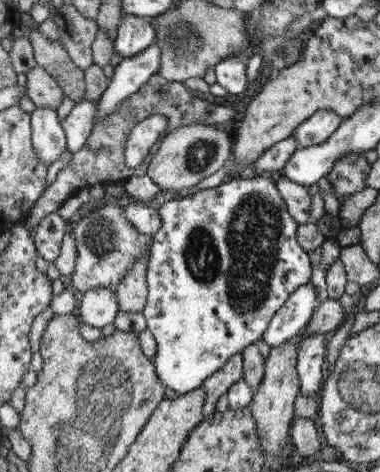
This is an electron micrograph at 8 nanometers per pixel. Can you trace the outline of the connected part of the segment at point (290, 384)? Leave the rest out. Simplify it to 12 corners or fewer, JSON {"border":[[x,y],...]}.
{"border":[[322,300],[306,328],[264,356],[264,378],[248,406],[260,446],[286,444],[300,394],[302,340],[336,332],[338,300]]}

